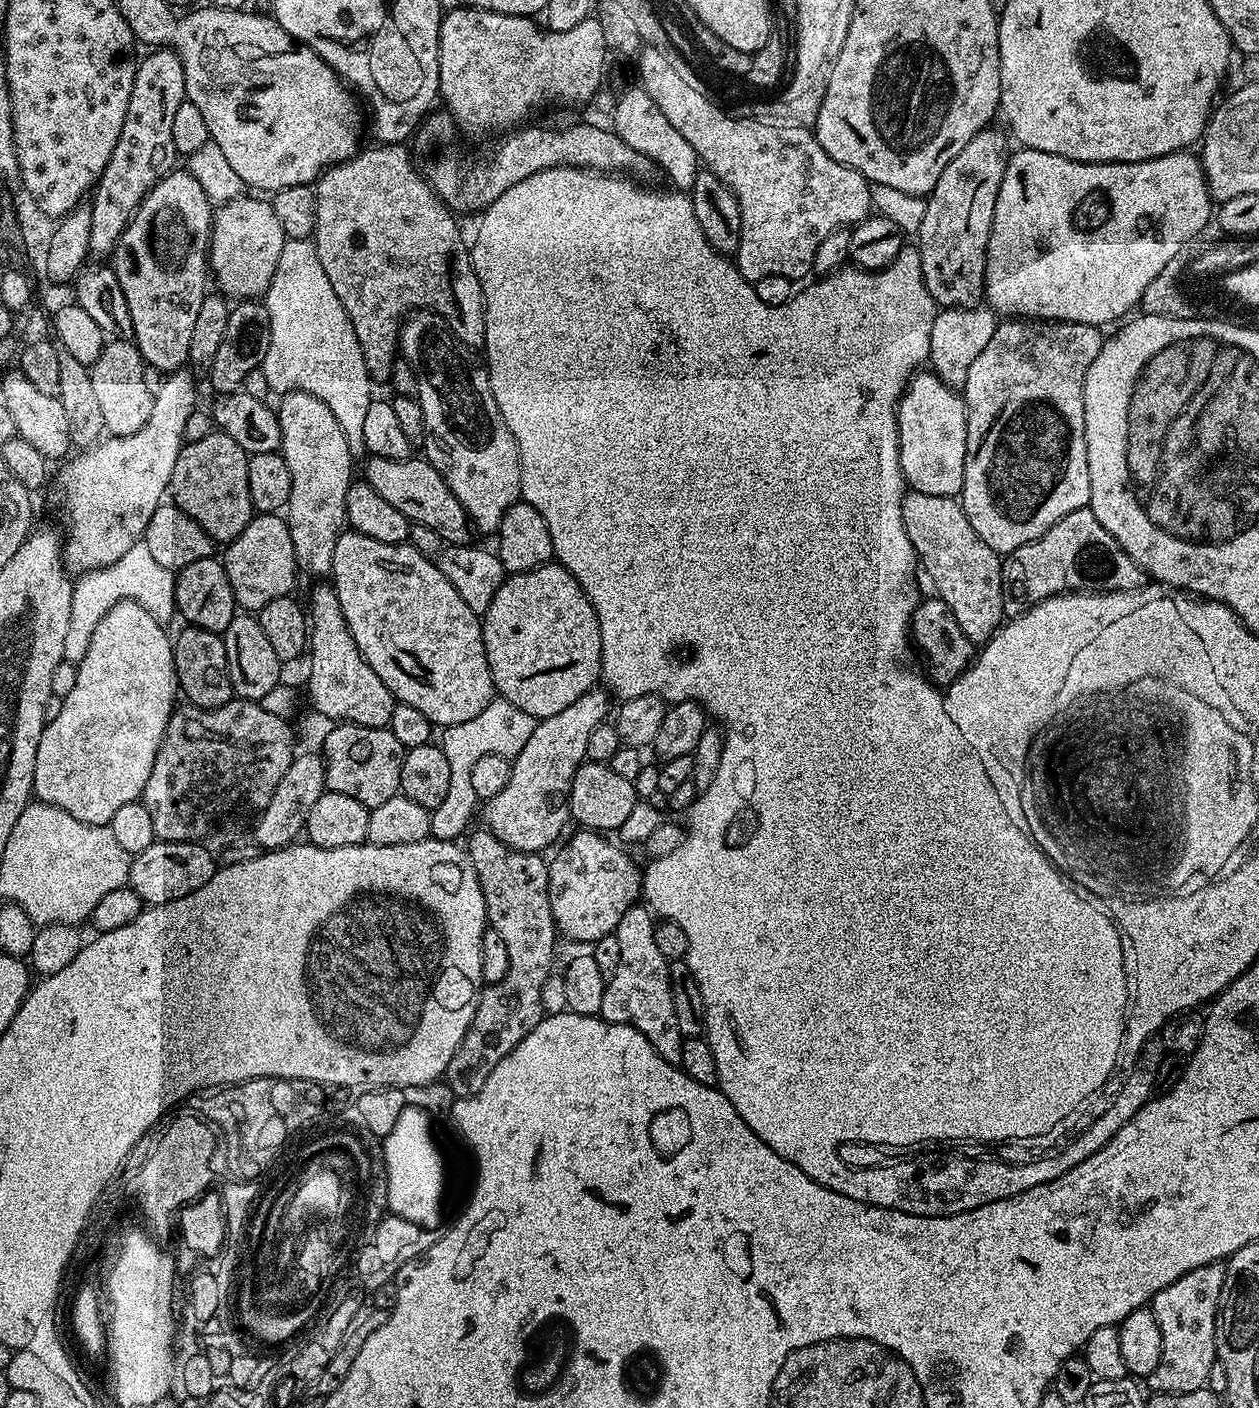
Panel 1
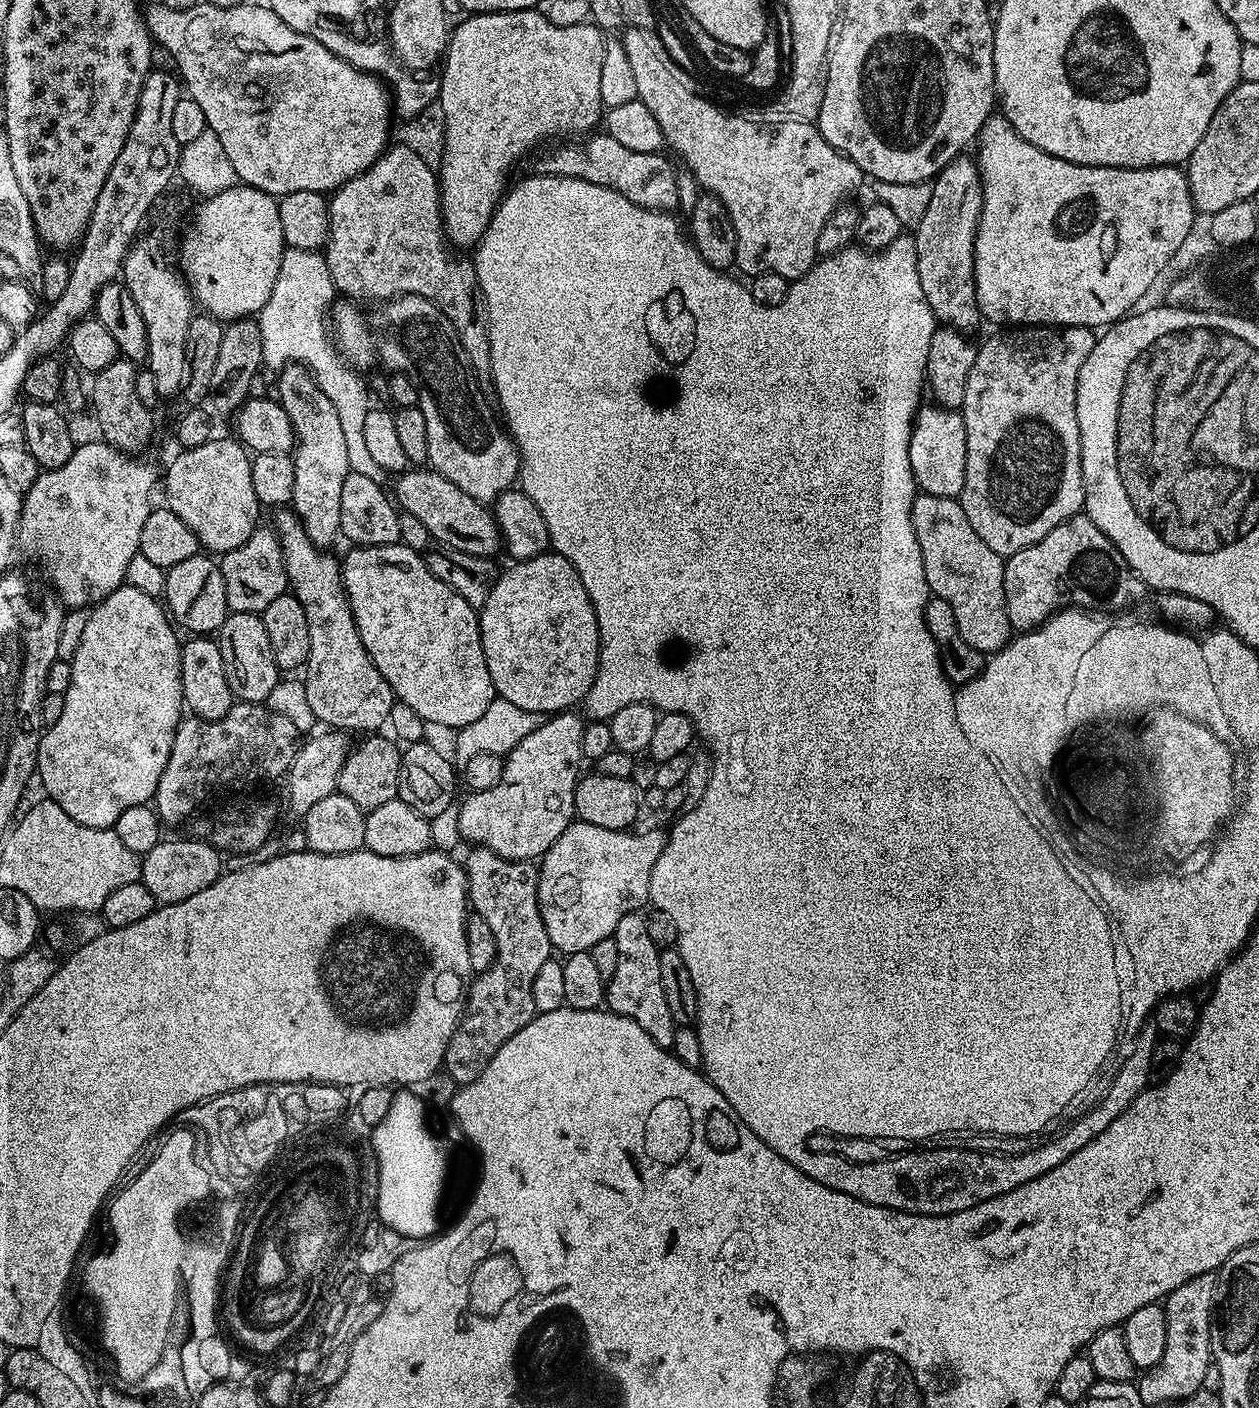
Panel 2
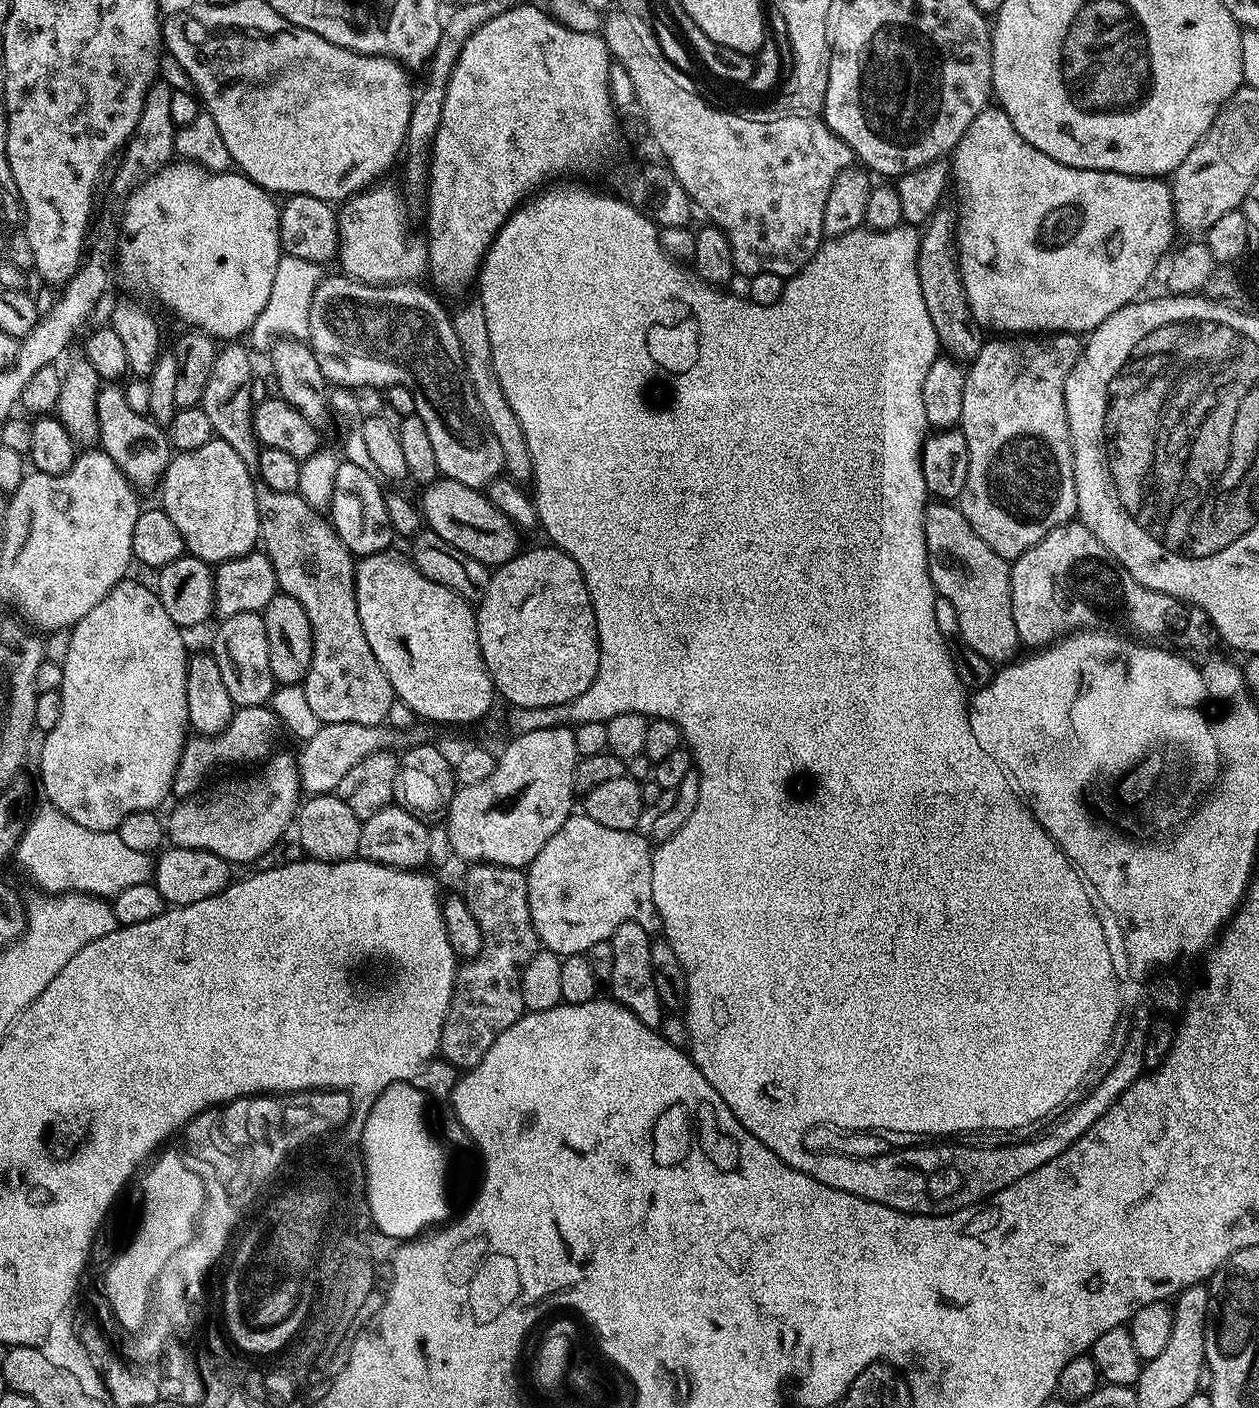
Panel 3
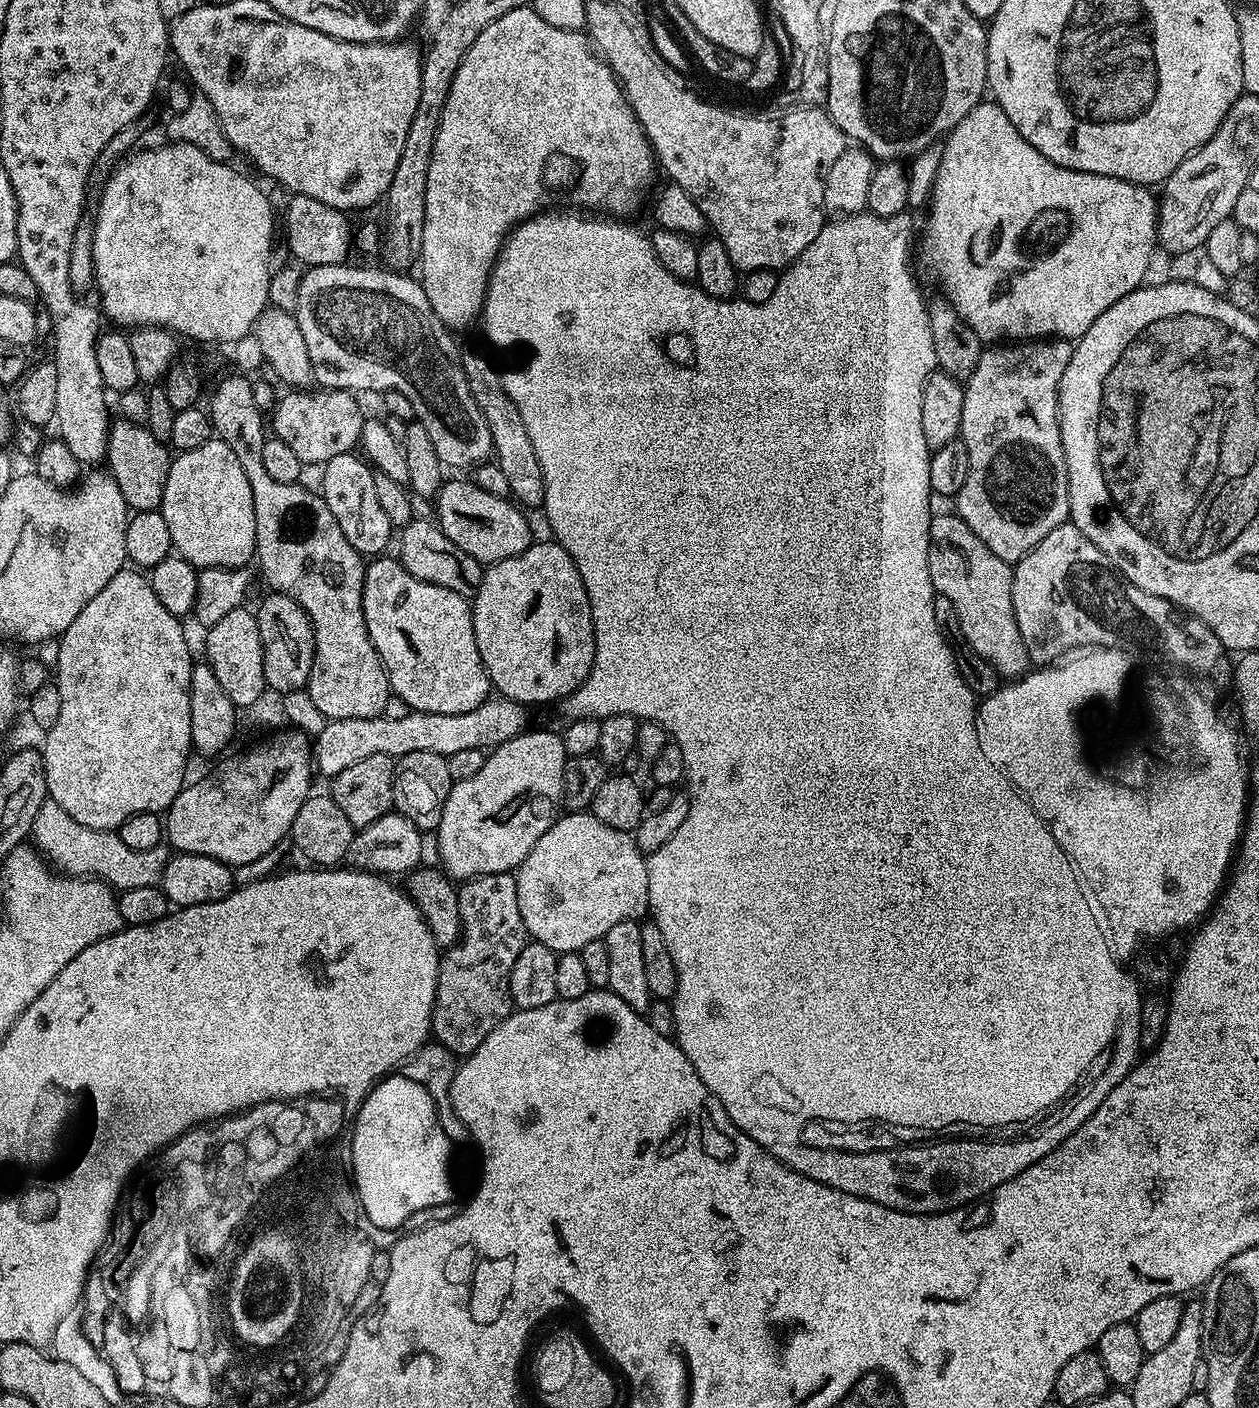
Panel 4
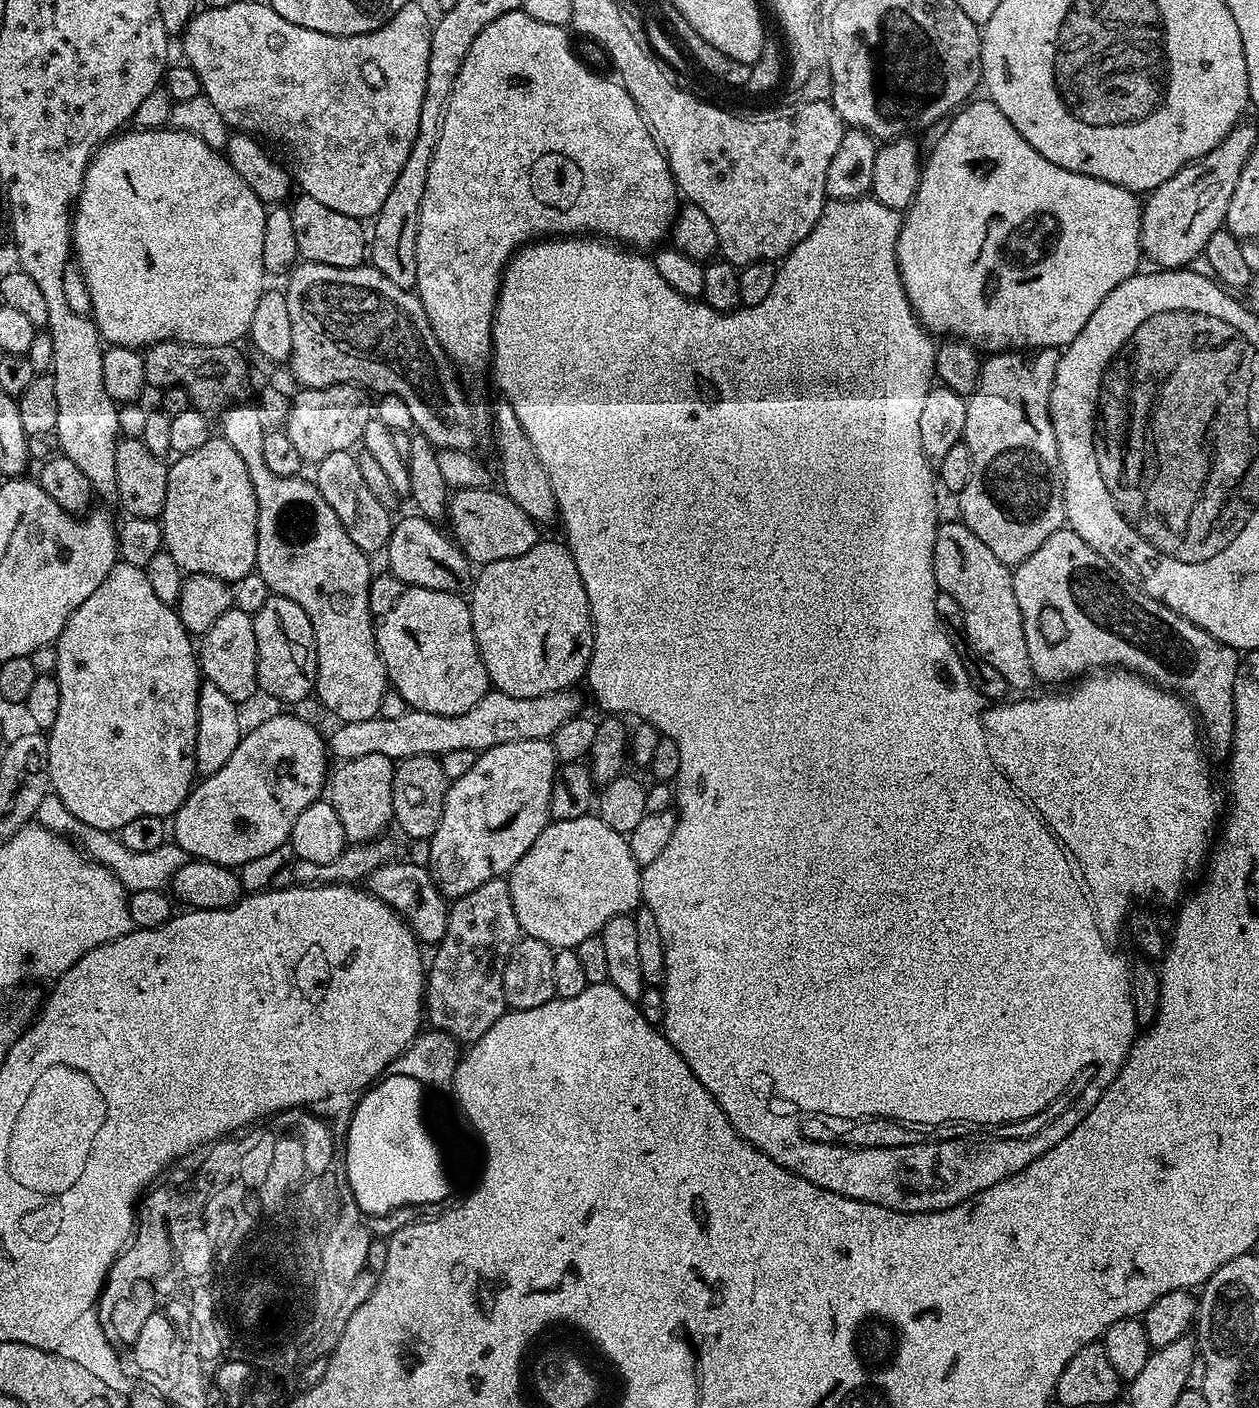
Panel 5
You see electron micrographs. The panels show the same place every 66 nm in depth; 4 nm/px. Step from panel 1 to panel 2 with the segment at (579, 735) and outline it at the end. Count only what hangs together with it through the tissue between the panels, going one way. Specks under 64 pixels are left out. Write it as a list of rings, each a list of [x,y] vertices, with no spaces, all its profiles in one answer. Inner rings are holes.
[[[569,710],[549,715],[538,726],[538,730],[526,734],[526,738],[522,738],[522,742],[518,742],[518,746],[514,746],[514,750],[508,753],[498,786],[490,786],[490,790],[472,792],[464,801],[459,801],[460,834],[469,845],[489,848],[502,858],[536,862],[548,853],[554,842],[558,842],[562,830],[566,830],[566,826],[572,823],[576,816],[574,790],[582,775],[580,751],[586,720],[583,715],[580,717],[575,716],[576,714],[575,711]]]

